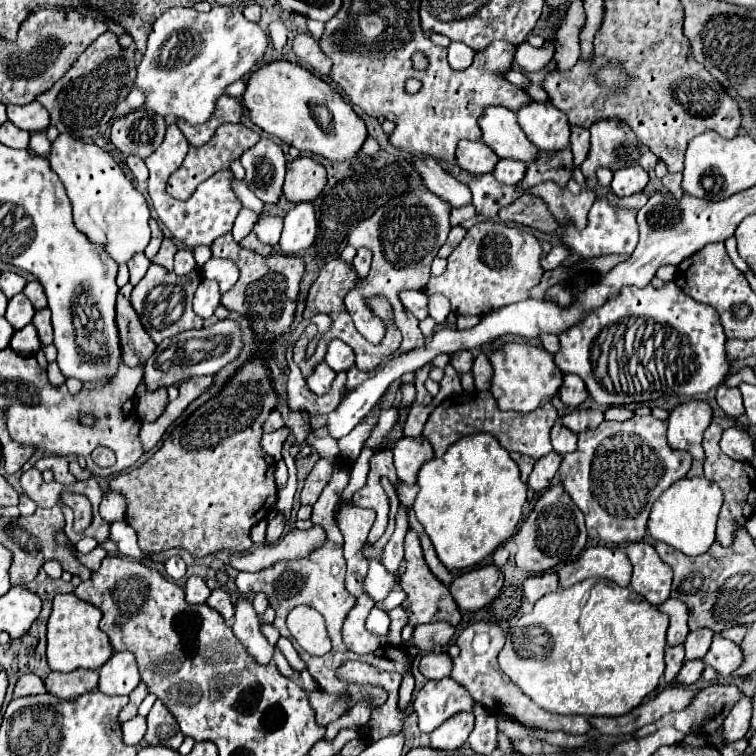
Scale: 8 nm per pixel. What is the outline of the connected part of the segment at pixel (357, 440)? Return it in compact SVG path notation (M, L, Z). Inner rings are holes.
M378 417L360 423L358 427L354 427L354 431L350 431L350 435L346 435L346 437L342 437L342 439L338 441L340 453L342 453L342 457L344 457L346 461L354 463L354 461L358 459L358 455L360 455L360 451L362 451L362 447L364 447L364 441L366 441L368 435L370 435L370 427L374 427L376 419L378 419Z

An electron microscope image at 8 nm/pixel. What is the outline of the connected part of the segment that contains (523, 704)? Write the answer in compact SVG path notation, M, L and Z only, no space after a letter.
M478 621L468 625L456 639L456 645L460 647L460 655L454 659L454 669L452 669L452 679L462 683L470 695L474 697L476 703L482 703L486 709L492 709L500 715L506 715L510 719L516 719L518 723L524 725L534 725L540 729L548 729L548 731L566 731L572 735L584 735L588 733L590 725L586 721L586 717L580 715L558 715L558 713L548 713L536 707L536 703L532 703L532 699L528 695L524 695L520 691L518 685L514 685L514 681L508 679L508 675L500 669L498 665L498 653L504 647L504 631L494 625L494 623L486 623L486 621Z

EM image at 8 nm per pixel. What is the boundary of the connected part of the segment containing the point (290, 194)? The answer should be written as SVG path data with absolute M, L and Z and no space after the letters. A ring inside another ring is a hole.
M298 157L286 165L286 181L282 187L282 195L290 203L314 201L326 185L326 169L310 159Z

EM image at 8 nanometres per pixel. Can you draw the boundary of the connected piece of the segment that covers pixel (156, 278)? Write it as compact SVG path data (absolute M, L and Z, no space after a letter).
M154 263L148 267L142 281L132 289L130 303L132 303L132 307L138 313L146 333L152 337L154 343L160 343L166 337L174 337L182 331L200 329L204 325L204 319L198 317L192 309L192 295L196 291L198 283L200 283L198 271L186 275L186 277L178 277L172 271L166 271L164 267L158 267Z

